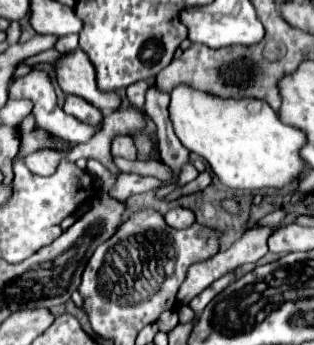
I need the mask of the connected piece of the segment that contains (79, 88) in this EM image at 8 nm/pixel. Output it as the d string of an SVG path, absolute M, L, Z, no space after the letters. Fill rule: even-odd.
M76 48L68 54L62 54L54 62L56 80L64 94L76 94L88 100L92 106L100 108L102 112L112 112L120 106L120 98L116 92L100 92L96 86L94 66L88 56Z

